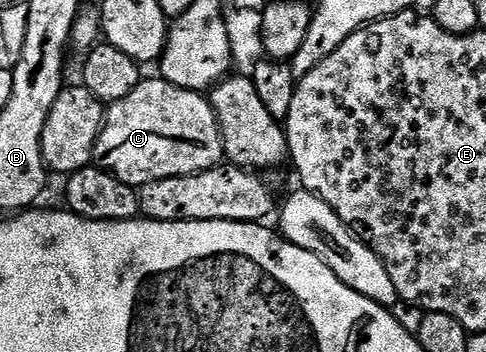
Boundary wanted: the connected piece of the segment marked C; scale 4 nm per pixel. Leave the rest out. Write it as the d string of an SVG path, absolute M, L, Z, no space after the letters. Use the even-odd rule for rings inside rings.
M161 77L143 78L124 101L109 104L104 115L102 132L94 146L93 162L101 171L114 175L135 189L148 185L148 181L160 181L185 175L199 175L223 162L222 138L216 121L216 113L210 108L210 100L203 92L180 89Z

